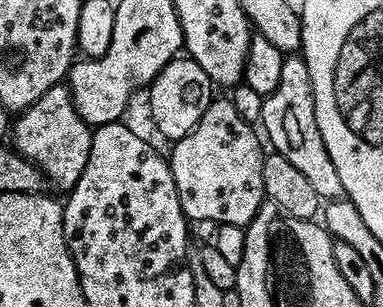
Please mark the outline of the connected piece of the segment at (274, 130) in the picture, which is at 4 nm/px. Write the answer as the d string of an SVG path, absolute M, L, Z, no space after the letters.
M291 53L284 58L281 81L277 81L277 89L263 100L262 123L267 130L268 141L275 146L272 147L274 154L283 155L285 161L290 161L310 181L313 189L317 189L319 196L330 201L343 195L341 177L337 177L333 157L329 157L329 149L325 149L325 141L321 141L321 129L317 129L311 78L302 54Z

